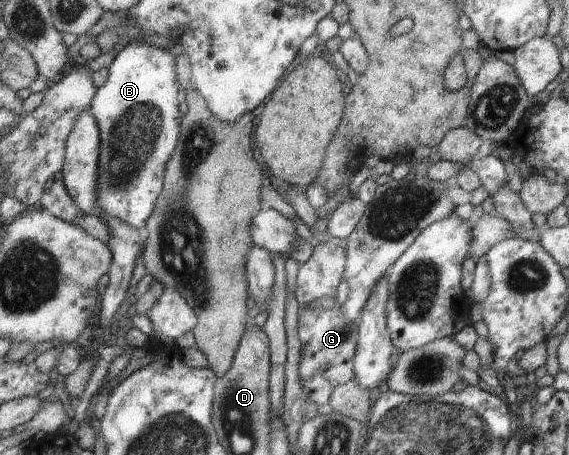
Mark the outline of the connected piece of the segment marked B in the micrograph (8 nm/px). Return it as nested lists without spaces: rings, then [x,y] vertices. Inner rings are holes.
[[[143,42],[127,44],[109,66],[110,74],[106,84],[96,92],[91,112],[96,117],[101,132],[102,154],[100,159],[101,192],[98,204],[106,208],[106,216],[126,220],[134,228],[145,231],[148,219],[155,215],[157,200],[165,186],[167,164],[177,151],[181,139],[181,120],[178,104],[183,98],[181,77],[178,76],[178,51],[166,50]]]

